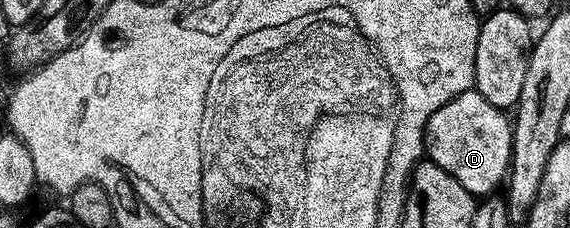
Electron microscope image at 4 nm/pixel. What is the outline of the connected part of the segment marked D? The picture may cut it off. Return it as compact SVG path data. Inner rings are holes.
M469 90L458 94L446 106L434 110L424 127L424 151L433 164L442 166L474 198L493 195L496 183L505 179L512 158L513 121L508 120L501 109L496 108L482 94Z

